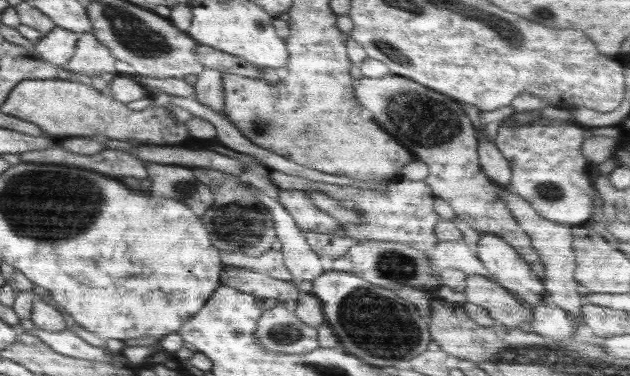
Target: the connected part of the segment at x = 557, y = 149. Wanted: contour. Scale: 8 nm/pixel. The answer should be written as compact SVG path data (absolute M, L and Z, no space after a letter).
M574 123L555 125L521 125L520 127L507 127L501 124L497 130L494 143L501 151L501 154L509 161L511 176L510 187L513 188L515 194L524 198L536 210L540 217L546 218L551 222L559 224L581 224L585 220L589 220L589 216L595 210L595 202L597 190L594 185L587 179L585 170L587 170L588 160L583 156L583 127Z

